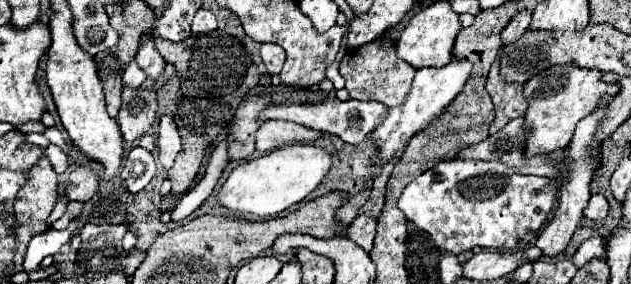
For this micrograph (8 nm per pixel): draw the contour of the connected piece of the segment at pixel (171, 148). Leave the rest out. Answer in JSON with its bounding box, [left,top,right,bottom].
[158,115,182,169]

